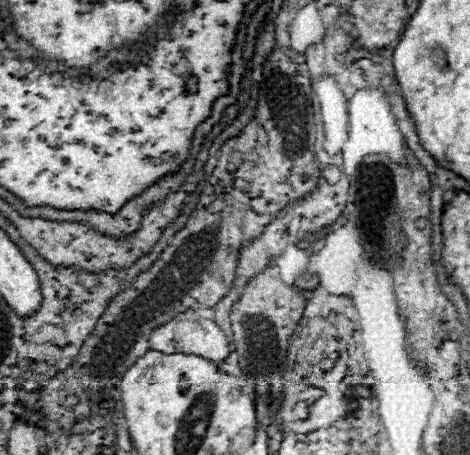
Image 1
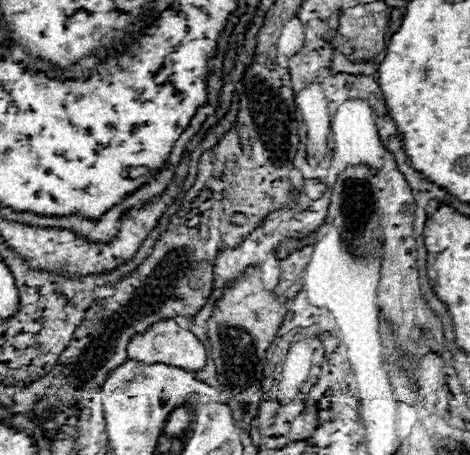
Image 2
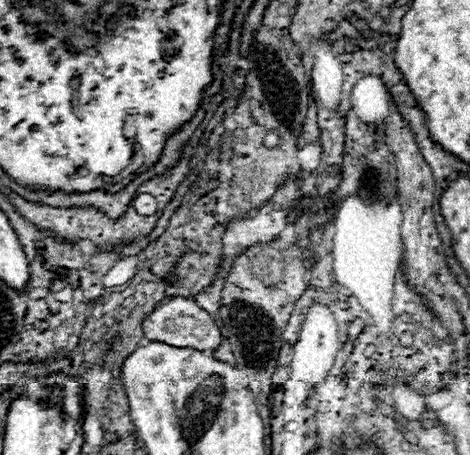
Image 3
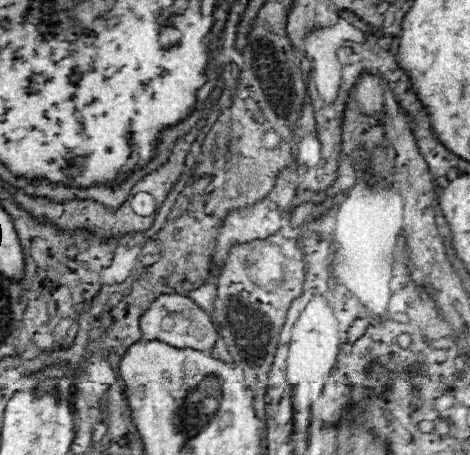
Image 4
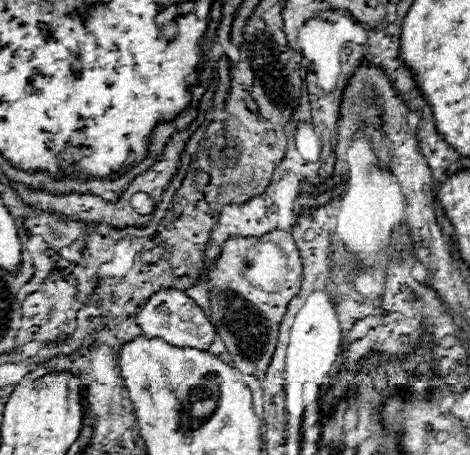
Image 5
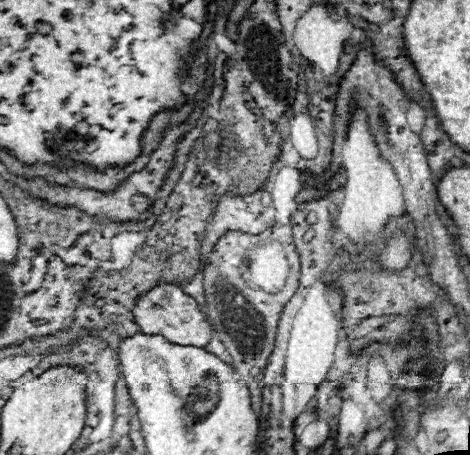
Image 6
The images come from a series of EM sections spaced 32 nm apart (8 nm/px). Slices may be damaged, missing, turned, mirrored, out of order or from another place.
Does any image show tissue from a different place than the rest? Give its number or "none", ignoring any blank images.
none

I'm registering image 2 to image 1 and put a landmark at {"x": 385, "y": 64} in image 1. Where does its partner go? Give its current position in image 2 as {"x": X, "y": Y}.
{"x": 370, "y": 80}

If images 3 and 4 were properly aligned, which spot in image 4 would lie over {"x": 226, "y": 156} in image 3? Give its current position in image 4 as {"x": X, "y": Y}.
{"x": 226, "y": 157}

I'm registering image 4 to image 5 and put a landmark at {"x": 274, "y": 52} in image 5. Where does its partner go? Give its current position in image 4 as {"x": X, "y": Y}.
{"x": 274, "y": 52}

